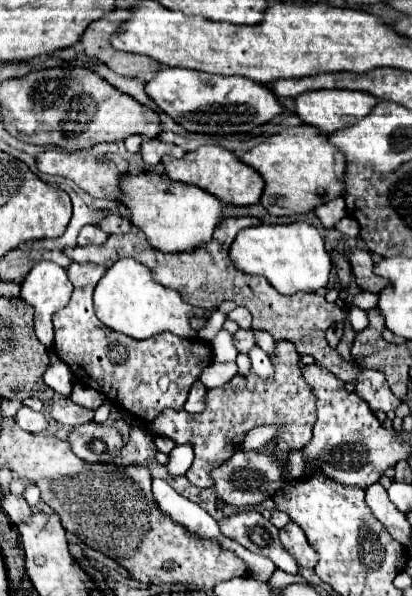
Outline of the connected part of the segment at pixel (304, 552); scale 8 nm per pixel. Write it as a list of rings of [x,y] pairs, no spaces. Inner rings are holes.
[[[289,522],[285,528],[279,530],[279,538],[281,538],[281,544],[285,546],[285,550],[297,560],[299,566],[313,568],[317,564],[317,554],[309,546],[307,536],[299,524]]]

